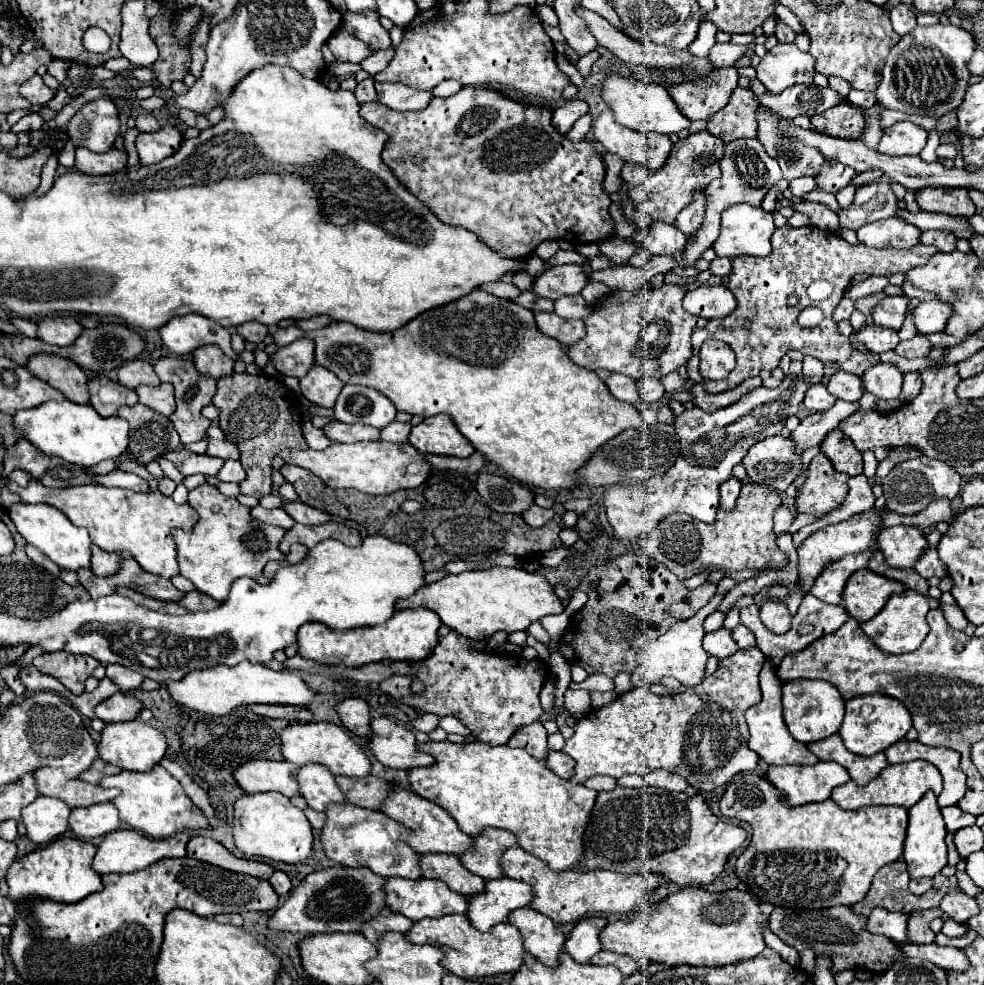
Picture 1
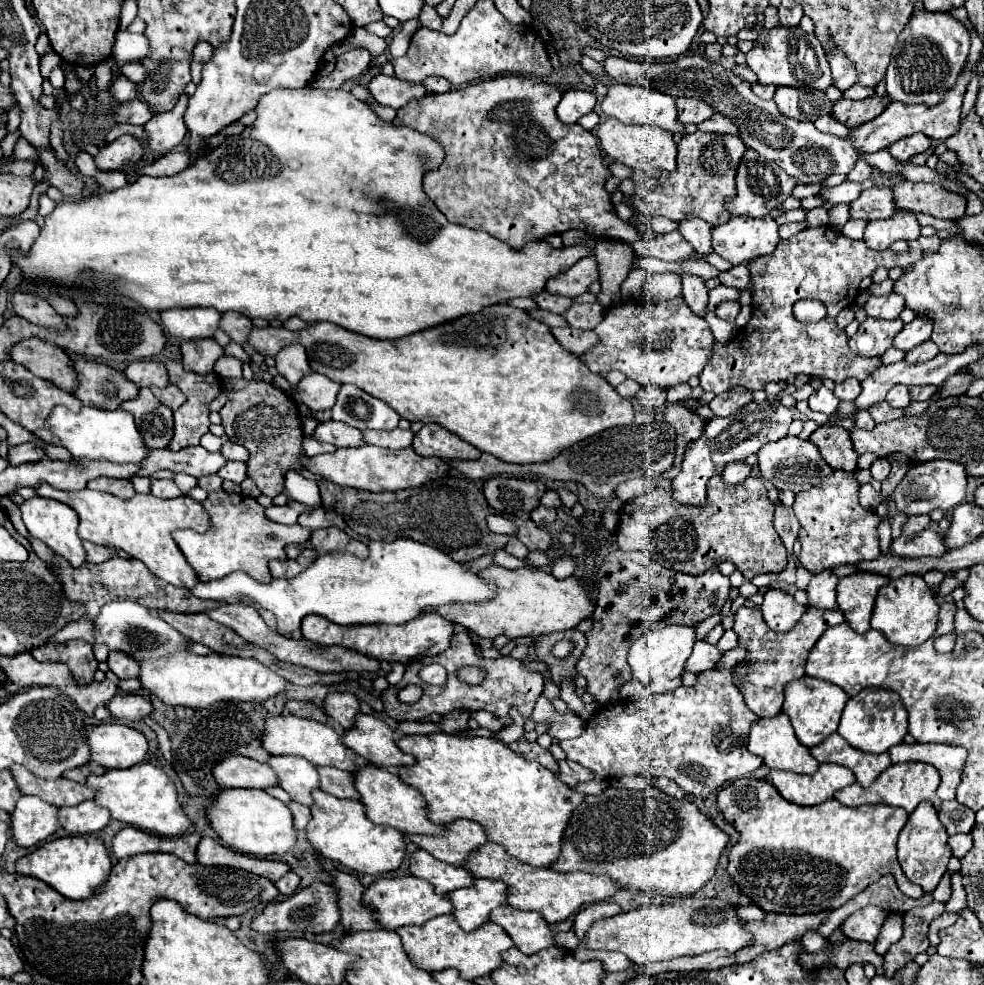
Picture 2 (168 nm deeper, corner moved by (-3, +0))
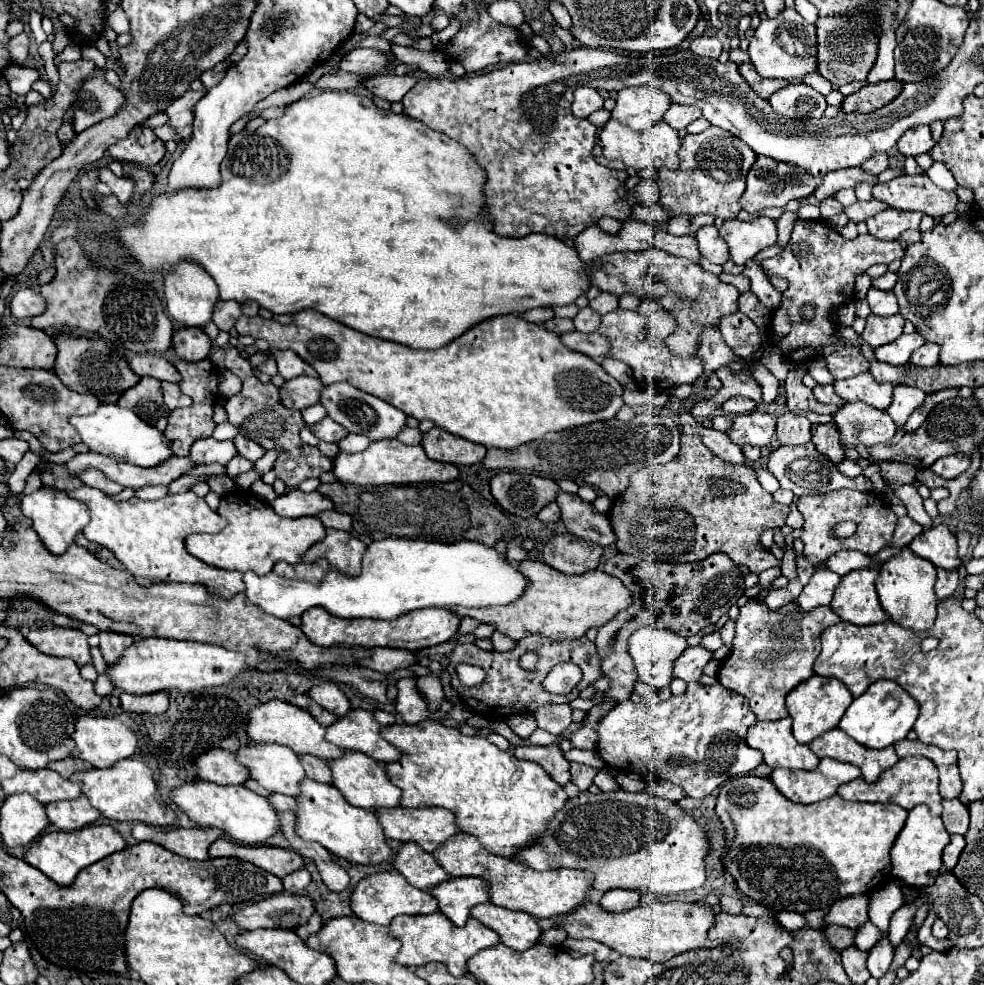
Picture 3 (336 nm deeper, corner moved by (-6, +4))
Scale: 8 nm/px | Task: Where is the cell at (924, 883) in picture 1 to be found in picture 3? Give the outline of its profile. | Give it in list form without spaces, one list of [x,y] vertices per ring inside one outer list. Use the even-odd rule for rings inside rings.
[[[736,776],[720,788],[716,814],[726,832],[722,864],[734,876],[738,890],[766,908],[802,914],[808,910],[828,910],[832,902],[844,896],[870,892],[882,880],[890,880],[890,848],[902,830],[908,812],[898,804],[846,802],[838,794],[822,800],[820,804],[794,804],[776,790],[770,778]]]

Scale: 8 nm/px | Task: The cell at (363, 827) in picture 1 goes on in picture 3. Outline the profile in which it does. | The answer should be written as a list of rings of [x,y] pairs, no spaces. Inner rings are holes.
[[[310,778],[300,782],[300,794],[296,796],[296,834],[304,840],[322,844],[328,852],[354,860],[358,864],[378,864],[390,856],[390,846],[386,844],[382,826],[372,810],[356,808],[344,800],[340,790],[332,784],[322,784]]]

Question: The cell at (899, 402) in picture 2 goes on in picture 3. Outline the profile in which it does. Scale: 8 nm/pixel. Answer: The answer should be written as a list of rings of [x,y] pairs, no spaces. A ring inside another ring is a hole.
[[[896,386],[894,388],[892,406],[886,412],[892,416],[896,428],[902,428],[906,424],[908,416],[924,404],[924,398],[926,398],[926,394],[922,390],[916,390],[910,386]]]

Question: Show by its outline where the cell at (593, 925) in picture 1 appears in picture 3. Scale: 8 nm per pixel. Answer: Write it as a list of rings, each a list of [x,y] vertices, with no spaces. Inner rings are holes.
[[[614,888],[604,892],[604,896],[600,898],[600,906],[608,912],[624,912],[624,910],[632,910],[638,906],[642,898],[640,890],[624,890],[624,888]]]

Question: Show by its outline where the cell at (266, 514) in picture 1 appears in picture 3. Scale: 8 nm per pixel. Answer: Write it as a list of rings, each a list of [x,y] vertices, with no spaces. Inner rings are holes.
[[[298,488],[278,496],[278,500],[272,502],[272,508],[280,516],[316,516],[324,510],[334,510],[334,504],[330,498],[318,494],[318,492],[302,492]]]

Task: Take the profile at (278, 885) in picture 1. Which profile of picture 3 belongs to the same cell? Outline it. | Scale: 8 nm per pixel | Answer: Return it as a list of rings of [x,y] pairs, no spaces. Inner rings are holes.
[[[306,868],[296,870],[296,872],[292,872],[290,876],[286,876],[282,882],[284,882],[284,890],[286,890],[286,892],[298,894],[298,892],[302,892],[302,890],[310,884],[310,872],[308,872]]]

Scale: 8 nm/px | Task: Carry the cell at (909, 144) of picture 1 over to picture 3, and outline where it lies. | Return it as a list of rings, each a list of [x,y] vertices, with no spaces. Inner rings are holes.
[[[924,124],[908,128],[898,140],[898,150],[904,156],[918,156],[922,152],[930,152],[932,146],[934,146],[934,140],[930,134],[930,126],[924,126]]]

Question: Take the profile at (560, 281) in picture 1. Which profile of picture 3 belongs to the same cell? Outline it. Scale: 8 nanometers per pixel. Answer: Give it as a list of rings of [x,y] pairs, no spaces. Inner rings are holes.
[[[650,248],[646,252],[614,252],[598,262],[602,266],[590,274],[594,286],[616,296],[634,294],[640,300],[650,298],[662,310],[668,310],[674,316],[678,324],[676,332],[670,334],[664,344],[680,358],[696,356],[704,328],[718,328],[724,316],[738,312],[740,292],[734,286],[724,284],[718,276],[702,270],[700,264],[670,256],[658,248]]]

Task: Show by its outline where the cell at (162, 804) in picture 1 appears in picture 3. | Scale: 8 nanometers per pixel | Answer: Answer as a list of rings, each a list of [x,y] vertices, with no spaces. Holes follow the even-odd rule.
[[[124,758],[116,762],[114,766],[106,770],[86,770],[86,772],[76,772],[70,776],[74,782],[82,782],[82,794],[88,796],[90,804],[100,810],[102,816],[108,820],[120,820],[120,822],[146,822],[150,826],[170,826],[176,822],[174,812],[158,802],[158,792],[156,792],[156,782],[152,778],[152,770],[134,758]]]

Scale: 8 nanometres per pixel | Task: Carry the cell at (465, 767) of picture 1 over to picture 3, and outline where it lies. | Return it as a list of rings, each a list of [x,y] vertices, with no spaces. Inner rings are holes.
[[[422,720],[418,724],[390,724],[384,726],[380,734],[386,742],[400,750],[398,762],[382,764],[390,782],[402,790],[400,806],[440,806],[450,810],[456,816],[456,826],[460,826],[458,830],[476,836],[480,844],[492,854],[514,858],[518,850],[530,846],[544,832],[548,818],[552,818],[552,814],[556,814],[556,810],[560,810],[560,806],[564,806],[568,800],[564,788],[556,786],[542,766],[518,760],[512,752],[502,752],[486,738],[466,736],[458,728],[444,726],[438,720]]]

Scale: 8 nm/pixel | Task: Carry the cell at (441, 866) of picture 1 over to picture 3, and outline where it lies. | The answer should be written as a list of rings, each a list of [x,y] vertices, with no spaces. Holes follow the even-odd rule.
[[[412,842],[400,846],[394,858],[394,866],[410,886],[420,890],[430,890],[432,886],[452,878],[440,868],[440,864],[428,852],[420,850],[420,846]]]

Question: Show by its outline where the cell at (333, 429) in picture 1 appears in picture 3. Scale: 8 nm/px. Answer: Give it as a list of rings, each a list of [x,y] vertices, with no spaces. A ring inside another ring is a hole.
[[[324,418],[316,424],[310,426],[310,432],[318,438],[318,440],[324,440],[324,442],[340,442],[348,432],[344,428],[340,428],[336,422],[332,422],[330,418]]]

